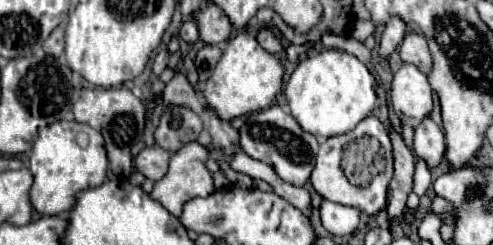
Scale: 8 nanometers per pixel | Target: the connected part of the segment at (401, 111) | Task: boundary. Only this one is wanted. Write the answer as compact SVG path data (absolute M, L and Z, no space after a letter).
M404 63L392 79L390 101L398 119L410 127L416 127L432 111L432 87L426 75Z

